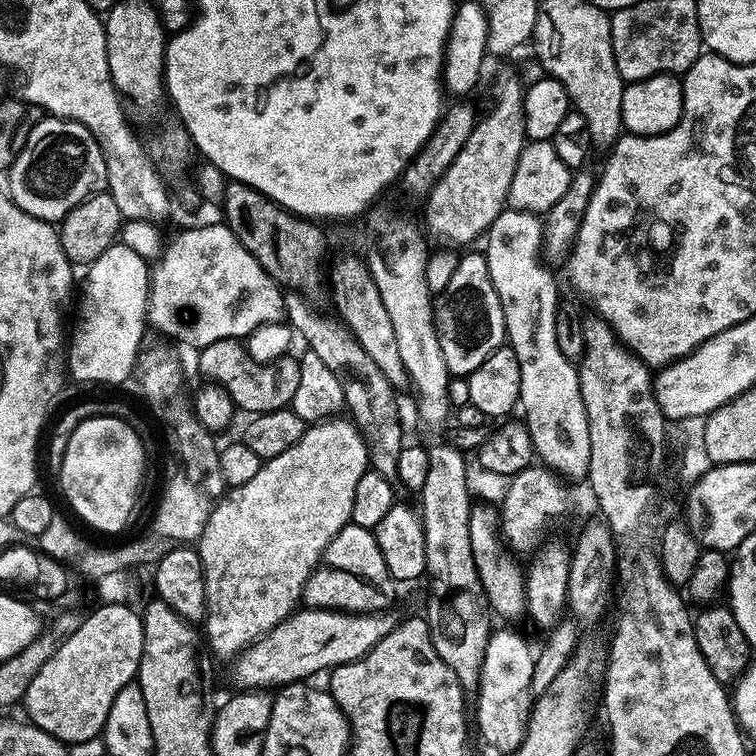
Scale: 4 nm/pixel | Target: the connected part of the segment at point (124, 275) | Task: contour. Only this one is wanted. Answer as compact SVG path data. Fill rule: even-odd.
M121 242L111 244L106 250L106 254L100 255L93 264L87 265L86 272L88 277L84 280L84 293L79 293L78 304L80 300L80 317L76 320L76 325L71 325L70 339L66 344L66 368L76 380L89 380L92 384L120 384L128 375L133 375L134 369L137 367L137 359L142 352L140 343L144 340L144 328L148 324L148 286L150 283L150 264L138 254L134 254L134 250L130 250L130 246L126 246Z

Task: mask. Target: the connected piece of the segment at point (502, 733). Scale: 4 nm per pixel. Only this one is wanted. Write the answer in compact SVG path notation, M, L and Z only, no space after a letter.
M504 628L489 635L480 666L480 687L475 693L474 724L480 727L481 738L504 754L512 753L519 746L528 729L528 714L534 703L530 692L534 664L534 648L532 650L518 633Z

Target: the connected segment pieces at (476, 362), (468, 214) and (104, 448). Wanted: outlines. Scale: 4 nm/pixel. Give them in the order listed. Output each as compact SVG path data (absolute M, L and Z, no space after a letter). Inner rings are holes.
M483 251L468 252L459 257L453 277L435 301L434 319L442 358L446 358L446 366L453 377L466 378L490 358L492 351L505 343L502 302L490 282Z
M500 72L493 78L492 105L488 113L477 119L470 138L466 138L466 146L458 150L454 162L450 162L450 170L442 174L427 198L424 220L431 239L433 236L444 244L468 244L479 236L481 239L494 218L505 211L514 169L526 143L524 89L519 78L508 72Z
M96 416L78 426L66 442L66 454L62 466L58 469L60 488L68 499L68 504L89 524L100 532L120 532L128 524L132 511L136 508L136 496L141 495L140 484L143 482L144 469L143 441L133 428L124 420L112 416Z

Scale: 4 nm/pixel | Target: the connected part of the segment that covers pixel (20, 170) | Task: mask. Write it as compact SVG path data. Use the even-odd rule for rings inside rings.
M44 119L27 129L16 160L6 173L6 192L26 214L39 220L59 222L88 196L107 189L106 160L86 126L76 120Z

